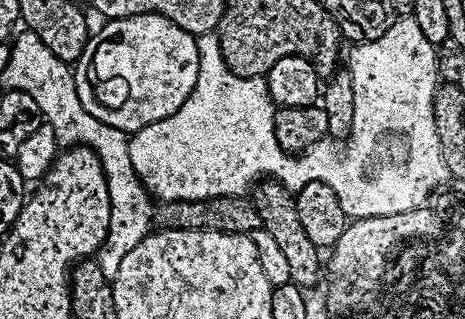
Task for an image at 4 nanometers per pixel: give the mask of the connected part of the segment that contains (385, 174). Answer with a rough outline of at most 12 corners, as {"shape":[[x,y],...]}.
{"shape":[[411,16],[348,51],[359,148],[305,152],[351,220],[420,208],[437,47]]}

